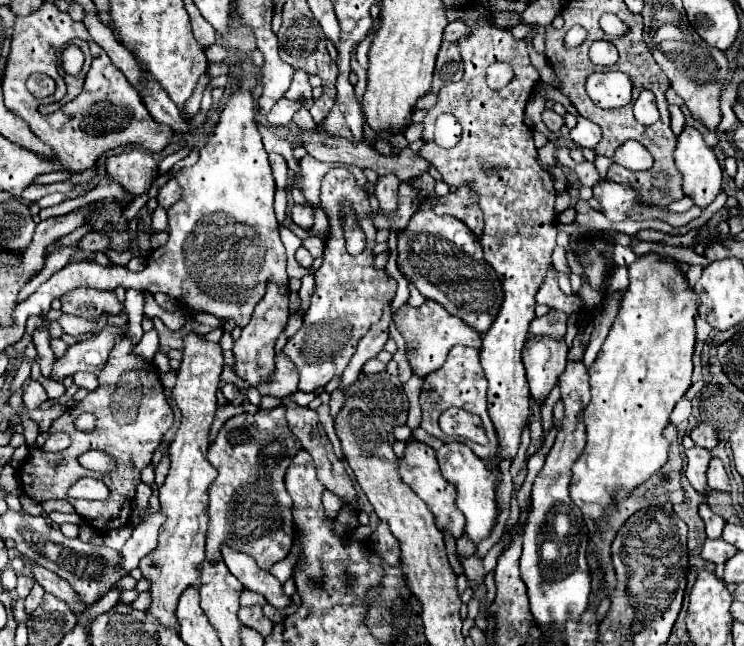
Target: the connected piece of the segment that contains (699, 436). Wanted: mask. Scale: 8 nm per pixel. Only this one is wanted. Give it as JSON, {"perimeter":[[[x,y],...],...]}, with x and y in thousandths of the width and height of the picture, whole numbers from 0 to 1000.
{"perimeter":[[[938,656],[935,663],[930,663],[927,675],[930,675],[933,687],[938,687],[938,690],[944,690],[949,697],[957,697],[965,687],[965,675],[962,675],[960,663],[952,659],[952,656]]]}

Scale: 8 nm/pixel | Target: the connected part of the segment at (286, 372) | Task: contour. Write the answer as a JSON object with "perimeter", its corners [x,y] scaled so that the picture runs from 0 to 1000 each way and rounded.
{"perimeter":[[[379,514],[371,526],[371,576],[368,576],[368,582],[360,591],[341,598],[349,607],[349,613],[382,616],[382,613],[401,604],[401,598],[398,598],[401,594],[401,576],[398,576],[395,563],[384,551],[376,551],[376,545],[374,545],[374,542],[379,542],[382,533],[384,533],[384,517]]]}

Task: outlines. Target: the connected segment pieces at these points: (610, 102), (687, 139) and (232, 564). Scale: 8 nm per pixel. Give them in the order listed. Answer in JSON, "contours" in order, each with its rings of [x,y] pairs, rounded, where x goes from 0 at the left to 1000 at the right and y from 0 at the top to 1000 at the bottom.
{"contours":[[[[801,111],[788,124],[788,139],[806,167],[833,167],[849,155],[847,121],[836,111]]],[[[922,195],[917,201],[906,245],[919,272],[917,291],[922,303],[927,303],[938,319],[952,319],[968,300],[973,263],[935,198]]],[[[306,842],[298,845],[298,861],[301,861],[301,870],[304,870],[306,882],[328,904],[331,913],[352,920],[358,926],[358,932],[366,935],[368,941],[384,941],[392,932],[379,916],[379,904],[363,885],[347,879],[341,864],[315,851]]]]}

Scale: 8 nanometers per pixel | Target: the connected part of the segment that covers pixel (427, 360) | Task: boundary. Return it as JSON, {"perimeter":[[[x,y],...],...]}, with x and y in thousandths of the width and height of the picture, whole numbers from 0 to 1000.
{"perimeter":[[[573,464],[567,471],[567,477],[554,477],[551,471],[543,471],[532,489],[530,489],[532,508],[540,514],[540,520],[546,523],[546,533],[559,539],[559,548],[551,554],[551,567],[556,573],[556,579],[562,582],[575,582],[578,576],[589,573],[597,563],[608,536],[613,533],[624,533],[624,536],[637,536],[645,539],[645,517],[632,511],[629,502],[624,502],[621,495],[616,495],[613,489],[602,486],[591,471],[583,471],[583,464]]]}

